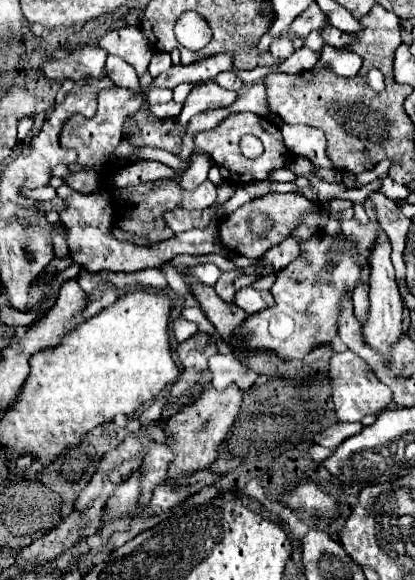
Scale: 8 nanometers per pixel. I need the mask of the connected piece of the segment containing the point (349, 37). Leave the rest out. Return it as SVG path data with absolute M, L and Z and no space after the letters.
M327 26L323 30L323 40L329 44L329 46L337 46L337 48L343 48L347 44L351 44L355 40L355 34L353 32L343 32L339 28L333 28L333 26Z

